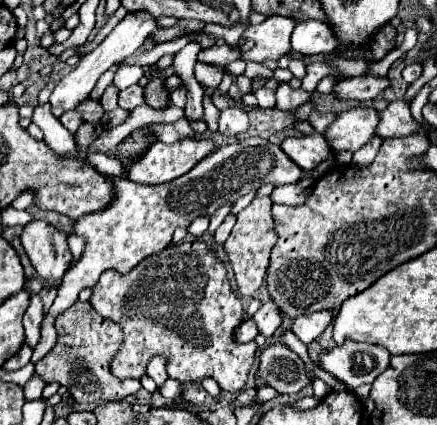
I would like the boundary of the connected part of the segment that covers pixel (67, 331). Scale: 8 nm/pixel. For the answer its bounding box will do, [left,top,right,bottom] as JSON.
[36,300,142,402]

